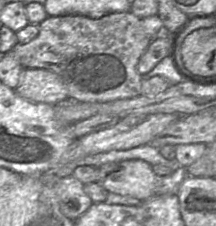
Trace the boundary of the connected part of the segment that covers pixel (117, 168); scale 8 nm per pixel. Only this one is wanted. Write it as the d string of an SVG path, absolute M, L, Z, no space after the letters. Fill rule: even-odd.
M142 160L106 163L98 167L99 183L109 193L130 196L141 201L156 195L157 176L152 165Z

